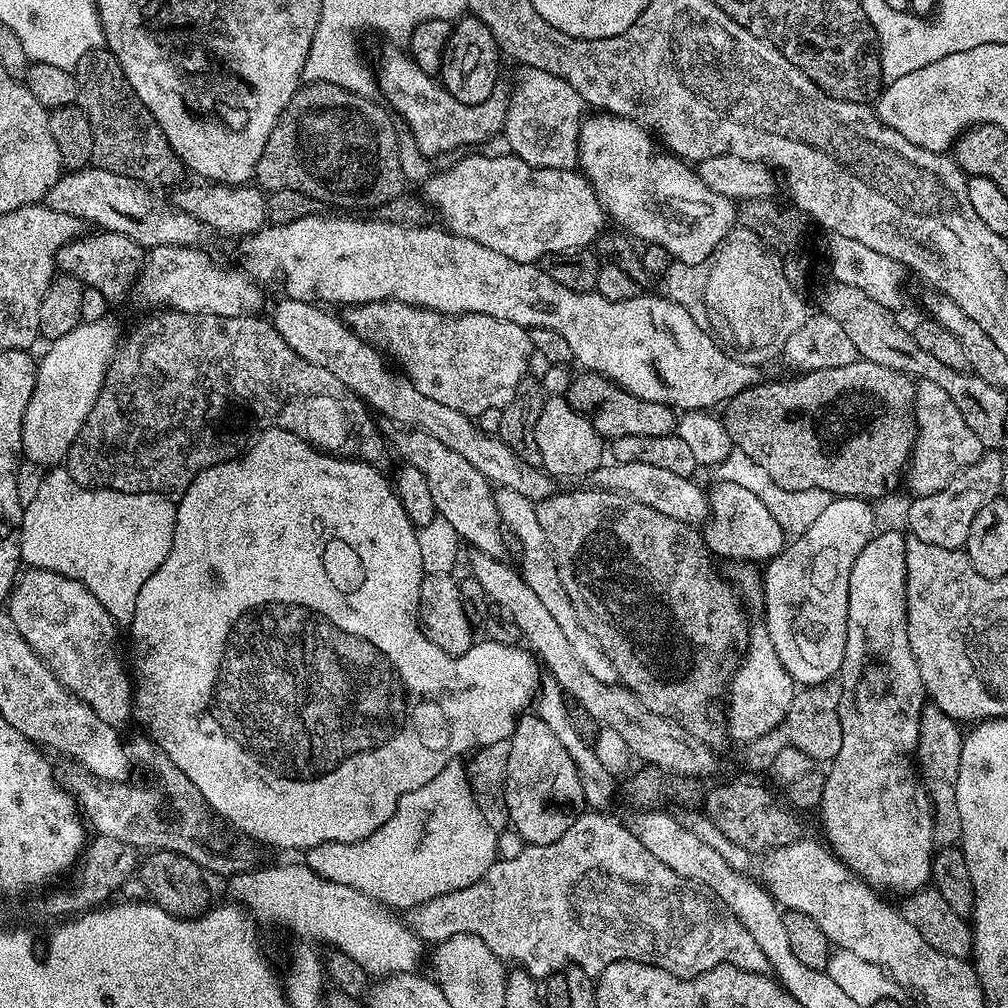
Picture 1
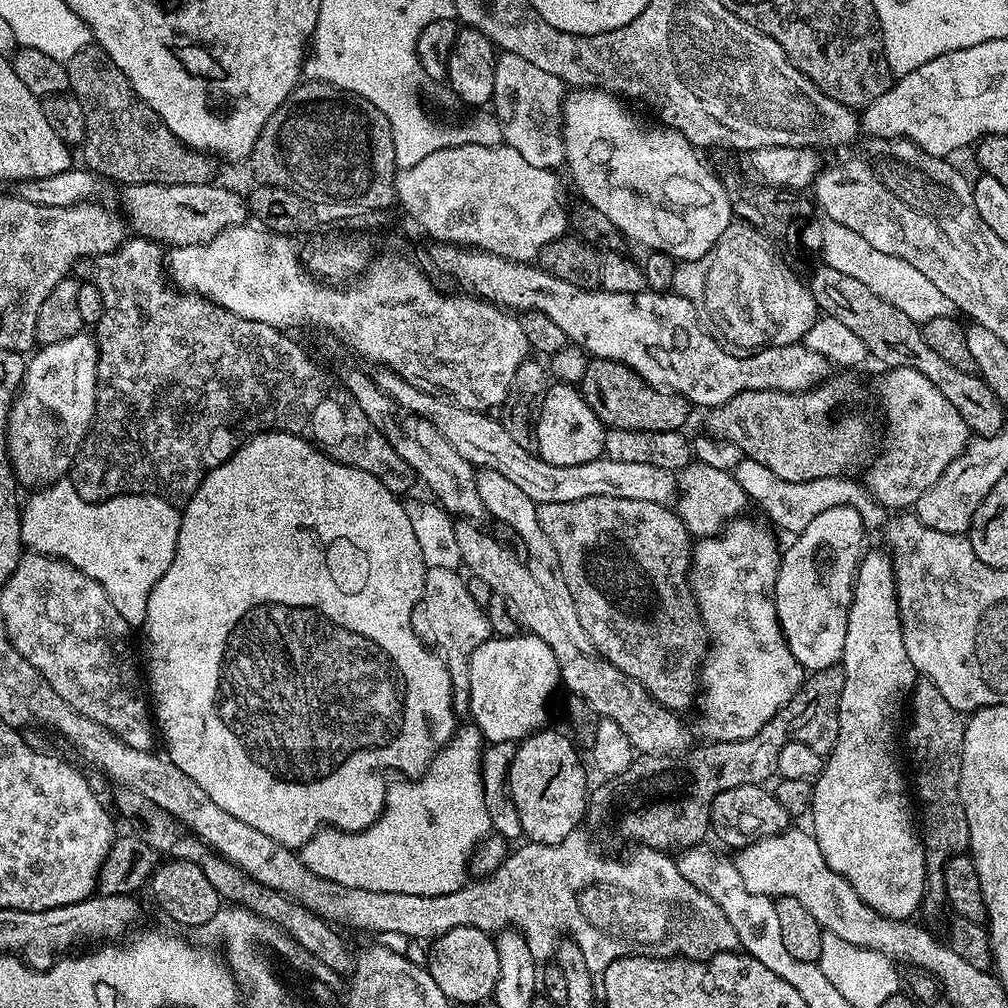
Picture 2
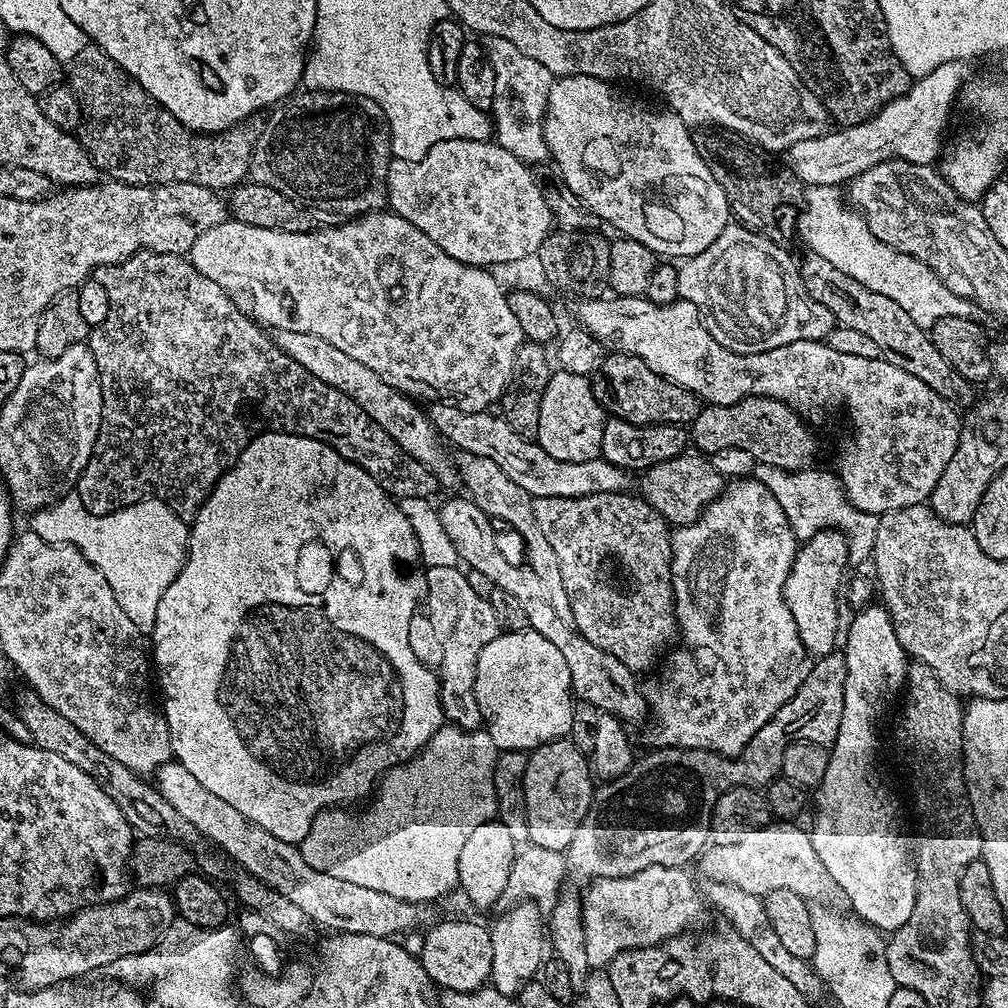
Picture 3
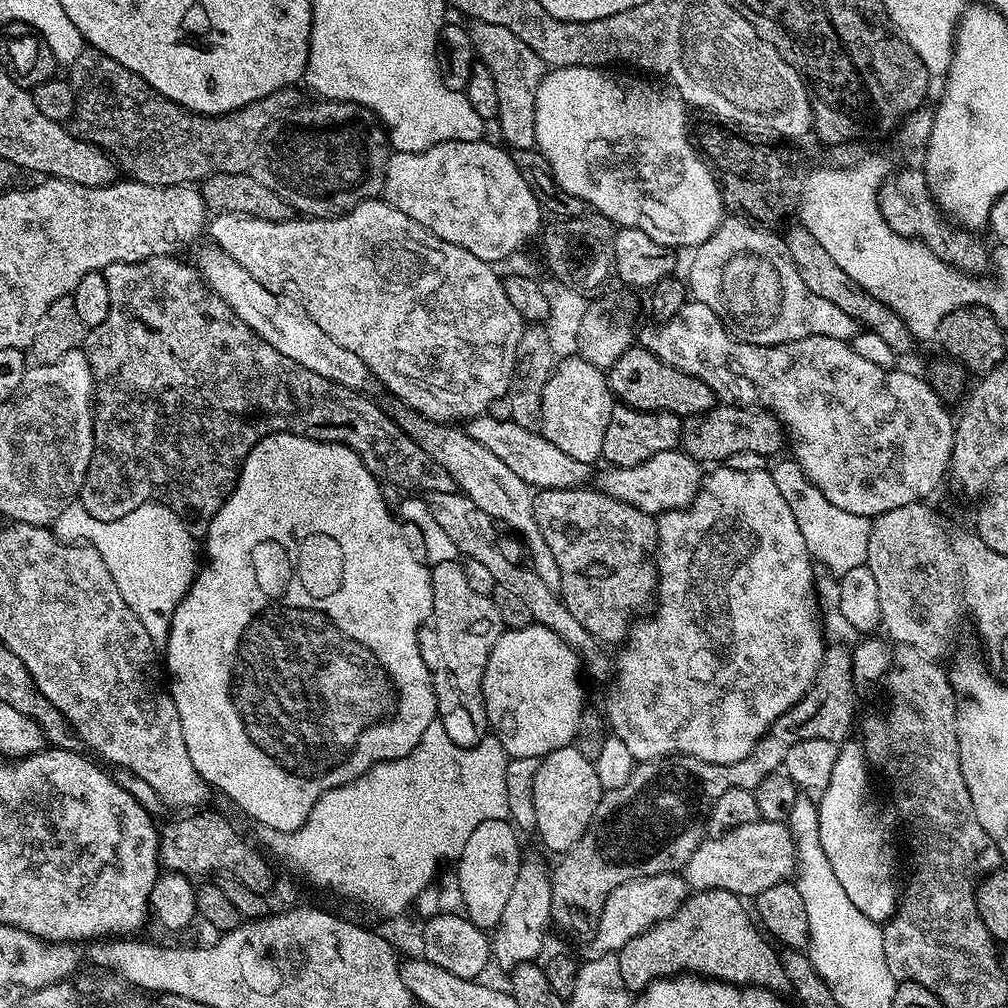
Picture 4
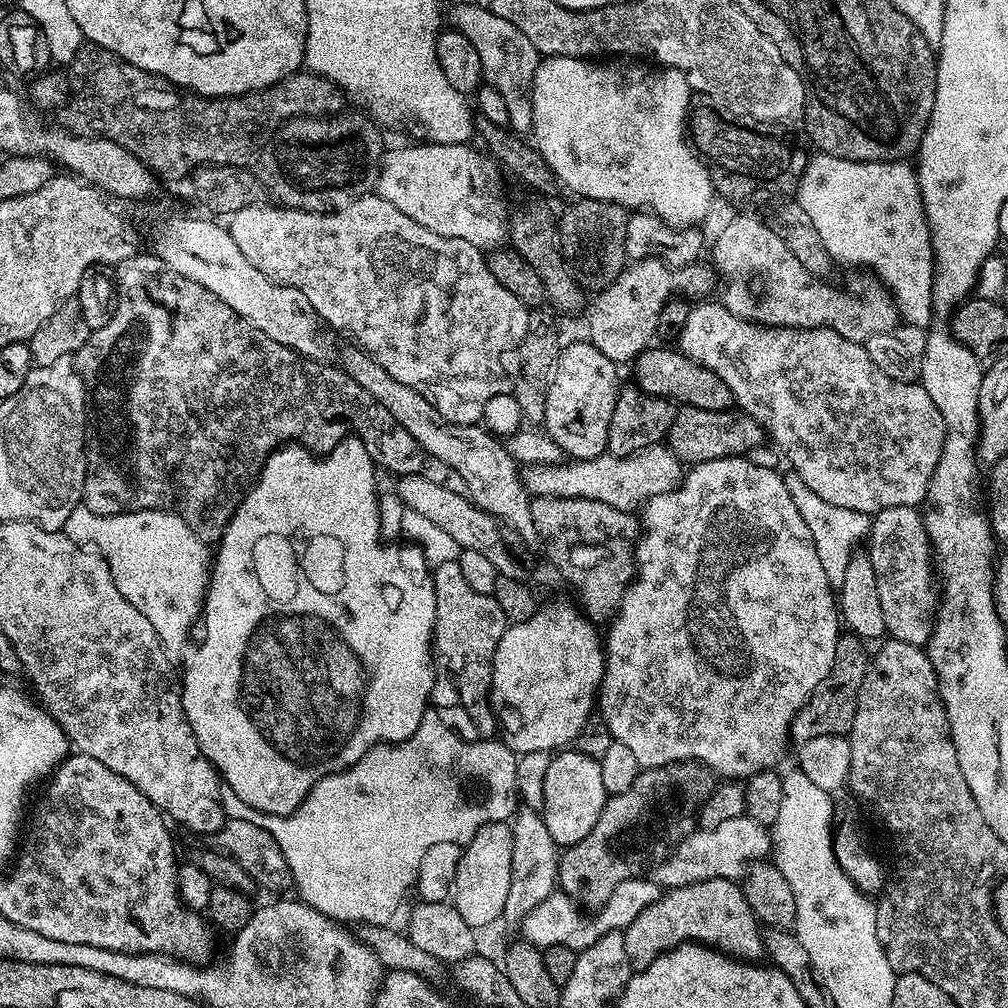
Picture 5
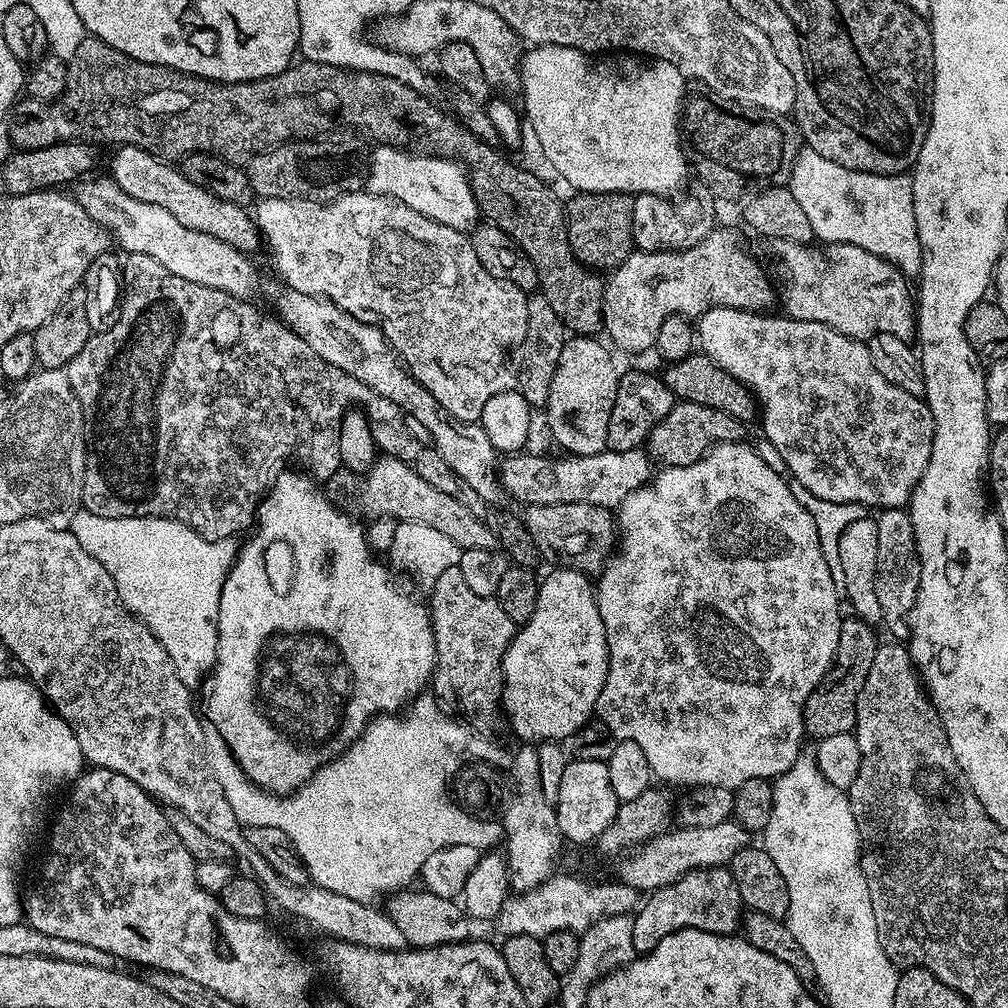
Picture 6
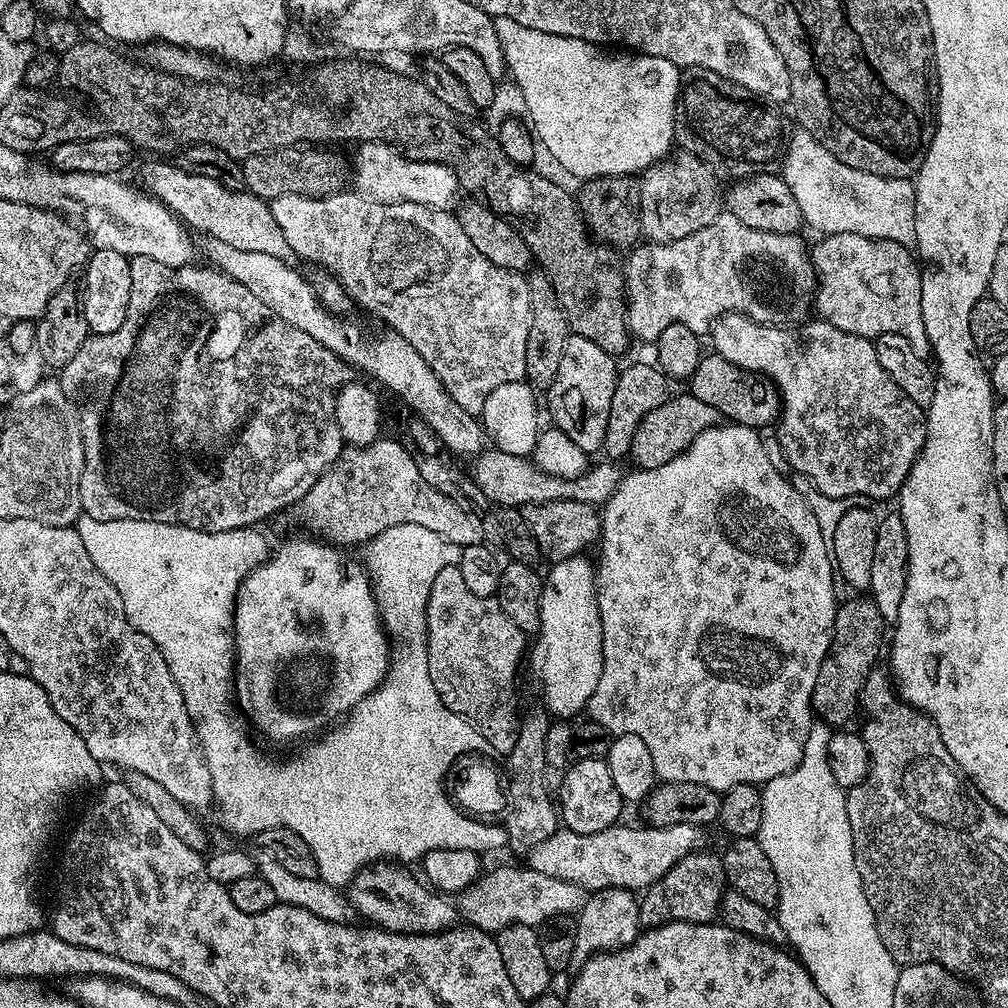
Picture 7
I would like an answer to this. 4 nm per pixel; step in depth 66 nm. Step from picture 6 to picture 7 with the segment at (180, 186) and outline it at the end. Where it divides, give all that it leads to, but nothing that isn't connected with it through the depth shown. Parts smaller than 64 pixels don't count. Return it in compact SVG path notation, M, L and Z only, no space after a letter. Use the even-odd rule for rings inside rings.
M148 158L148 161L140 168L140 180L144 183L143 191L150 197L155 197L165 204L177 218L189 229L197 228L205 232L205 237L226 242L226 246L234 246L234 250L254 250L254 254L274 254L274 258L288 260L292 256L290 246L286 238L282 238L282 230L278 230L278 222L274 222L274 216L269 201L261 200L247 190L235 192L226 190L226 186L218 186L211 178L198 178L194 174L186 174L186 170L179 168L175 162L168 164L164 158Z

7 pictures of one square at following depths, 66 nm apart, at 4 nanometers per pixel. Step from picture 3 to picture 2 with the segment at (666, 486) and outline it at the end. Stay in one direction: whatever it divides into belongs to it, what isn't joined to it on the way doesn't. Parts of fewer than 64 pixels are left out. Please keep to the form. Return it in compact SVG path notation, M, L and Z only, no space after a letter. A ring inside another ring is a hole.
M693 462L680 469L676 476L678 499L674 511L687 526L689 533L696 538L712 538L729 522L737 519L744 507L750 504L748 495L738 486L731 471L718 470L699 462Z

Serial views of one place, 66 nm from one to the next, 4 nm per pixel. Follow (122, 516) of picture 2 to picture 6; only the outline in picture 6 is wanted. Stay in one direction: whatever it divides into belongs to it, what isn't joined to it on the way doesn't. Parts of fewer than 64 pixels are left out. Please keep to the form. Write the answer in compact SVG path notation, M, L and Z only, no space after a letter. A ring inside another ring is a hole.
M83 510L74 514L70 531L78 538L78 542L82 542L82 546L90 555L98 558L102 566L106 566L110 578L114 578L114 586L122 603L155 634L158 642L162 642L166 654L170 654L185 684L195 685L195 680L203 672L205 675L216 659L218 602L224 577L228 575L232 561L236 559L237 541L207 540L190 526L165 516L102 518L98 514L90 514Z

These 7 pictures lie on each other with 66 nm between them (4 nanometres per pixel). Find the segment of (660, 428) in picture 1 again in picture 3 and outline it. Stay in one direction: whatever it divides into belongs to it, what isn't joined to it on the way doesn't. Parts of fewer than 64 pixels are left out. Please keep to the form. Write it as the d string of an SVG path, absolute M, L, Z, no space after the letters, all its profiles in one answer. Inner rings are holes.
M612 350L600 363L598 379L604 383L602 396L606 408L613 417L631 424L679 424L691 425L692 420L700 413L702 401L690 390L654 374L646 362L637 356L627 356L625 352Z

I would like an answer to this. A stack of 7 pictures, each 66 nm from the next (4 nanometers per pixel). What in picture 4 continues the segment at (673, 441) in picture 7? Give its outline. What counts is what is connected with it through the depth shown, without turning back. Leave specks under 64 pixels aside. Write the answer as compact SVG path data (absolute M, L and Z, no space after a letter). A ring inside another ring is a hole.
M721 403L697 416L687 417L680 430L680 448L694 459L707 462L727 462L731 455L754 451L769 458L786 444L786 433L780 419L766 408Z

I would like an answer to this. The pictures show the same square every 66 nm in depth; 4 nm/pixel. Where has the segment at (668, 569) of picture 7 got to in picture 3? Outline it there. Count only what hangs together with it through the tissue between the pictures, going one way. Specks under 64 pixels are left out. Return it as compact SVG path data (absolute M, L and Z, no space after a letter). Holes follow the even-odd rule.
M754 478L733 479L731 483L725 487L724 491L720 493L716 499L708 503L708 507L704 509L704 513L699 516L692 524L679 525L672 532L672 563L670 565L672 570L672 597L676 603L676 626L678 629L679 639L684 639L684 644L688 649L685 652L672 652L668 656L668 661L664 664L664 669L660 672L660 677L653 682L652 685L647 685L646 699L650 705L650 716L656 719L656 744L660 746L667 746L670 748L697 748L698 750L710 750L717 752L723 756L736 756L743 750L744 747L750 742L750 738L754 738L754 734L758 734L758 730L762 730L762 726L766 726L766 722L770 722L770 718L774 718L774 714L778 714L778 710L783 704L788 704L790 698L794 698L794 694L798 690L798 686L802 686L802 682L806 682L806 674L812 668L814 660L813 657L808 655L808 652L802 646L802 638L798 638L798 630L794 626L794 618L790 614L788 604L784 601L784 587L786 586L786 578L792 569L792 563L796 557L796 549L798 541L794 530L790 526L790 522L786 518L786 514L782 510L782 506L778 506L778 498L774 498L774 494L770 490L766 490L766 486L762 486L762 482L758 482Z

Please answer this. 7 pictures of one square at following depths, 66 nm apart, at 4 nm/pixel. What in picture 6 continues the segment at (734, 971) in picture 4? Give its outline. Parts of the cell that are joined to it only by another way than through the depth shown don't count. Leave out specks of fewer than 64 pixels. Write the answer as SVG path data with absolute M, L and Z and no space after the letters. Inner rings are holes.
M727 867L691 868L686 874L682 874L682 878L657 888L645 900L648 901L645 904L643 901L632 916L634 946L640 954L652 950L658 942L662 942L662 938L666 938L666 934L674 934L683 928L731 936L742 924L738 886Z

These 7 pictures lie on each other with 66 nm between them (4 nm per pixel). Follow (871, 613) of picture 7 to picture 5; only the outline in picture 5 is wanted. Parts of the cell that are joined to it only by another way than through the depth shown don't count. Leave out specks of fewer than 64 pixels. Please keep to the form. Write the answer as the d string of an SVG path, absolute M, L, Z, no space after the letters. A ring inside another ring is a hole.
M842 634L838 638L838 646L834 650L834 666L830 666L830 674L822 678L822 682L812 691L808 701L800 707L800 712L792 720L790 736L797 745L810 742L810 738L822 738L826 734L847 736L854 722L854 710L858 690L862 686L862 678L868 669L870 652L865 641L858 636Z

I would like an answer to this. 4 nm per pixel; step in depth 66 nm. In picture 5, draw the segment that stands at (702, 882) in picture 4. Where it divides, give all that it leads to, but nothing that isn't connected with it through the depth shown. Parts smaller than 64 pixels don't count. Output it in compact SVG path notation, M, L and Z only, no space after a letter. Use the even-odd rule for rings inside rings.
M745 814L729 818L717 828L694 830L651 869L650 876L664 890L690 886L694 882L706 882L710 878L739 881L751 865L765 859L772 851L769 829Z

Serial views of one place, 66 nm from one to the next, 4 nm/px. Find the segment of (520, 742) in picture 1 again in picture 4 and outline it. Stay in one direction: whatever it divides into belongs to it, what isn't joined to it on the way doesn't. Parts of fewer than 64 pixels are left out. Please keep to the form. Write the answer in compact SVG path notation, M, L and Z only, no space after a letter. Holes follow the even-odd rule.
M574 746L554 750L540 757L539 762L532 786L536 819L534 832L540 835L541 842L553 854L559 854L574 846L574 842L578 842L578 838L582 838L590 826L602 789L595 763L584 757Z

